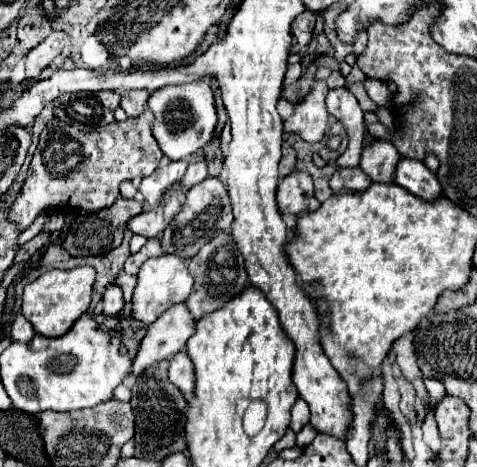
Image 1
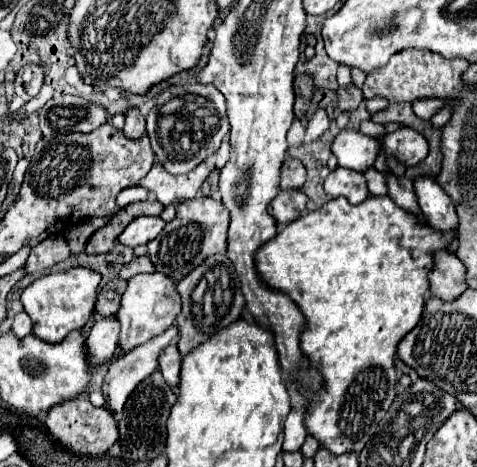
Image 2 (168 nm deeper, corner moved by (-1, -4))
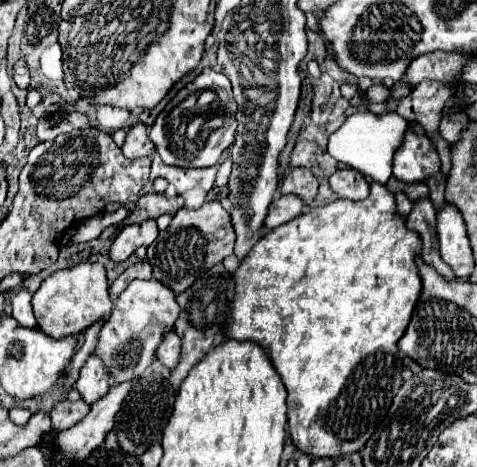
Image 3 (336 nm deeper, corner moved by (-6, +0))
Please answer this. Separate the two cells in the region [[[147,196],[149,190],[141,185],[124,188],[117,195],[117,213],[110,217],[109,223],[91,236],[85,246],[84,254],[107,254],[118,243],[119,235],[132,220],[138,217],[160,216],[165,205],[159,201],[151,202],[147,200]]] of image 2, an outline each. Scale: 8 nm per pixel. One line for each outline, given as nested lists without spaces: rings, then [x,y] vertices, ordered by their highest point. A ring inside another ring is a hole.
[[[141,185],[124,188],[123,191],[117,195],[117,208],[120,209],[134,202],[144,201],[148,198],[147,196],[149,196],[149,190]]]
[[[145,199],[118,209],[117,213],[110,217],[110,222],[91,236],[85,246],[84,254],[99,255],[111,252],[118,243],[119,235],[132,220],[138,217],[160,216],[164,208],[165,205],[159,201],[151,202]]]

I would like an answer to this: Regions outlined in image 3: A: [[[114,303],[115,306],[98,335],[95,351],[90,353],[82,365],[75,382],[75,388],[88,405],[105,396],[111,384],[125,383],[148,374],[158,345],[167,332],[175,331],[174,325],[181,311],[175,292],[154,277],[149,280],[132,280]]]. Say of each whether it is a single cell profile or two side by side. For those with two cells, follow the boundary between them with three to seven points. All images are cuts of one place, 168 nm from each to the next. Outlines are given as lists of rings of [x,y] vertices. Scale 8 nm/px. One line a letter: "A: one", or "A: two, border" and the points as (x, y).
A: two, border (95, 351), (95, 354), (102, 361), (106, 372), (113, 382)

